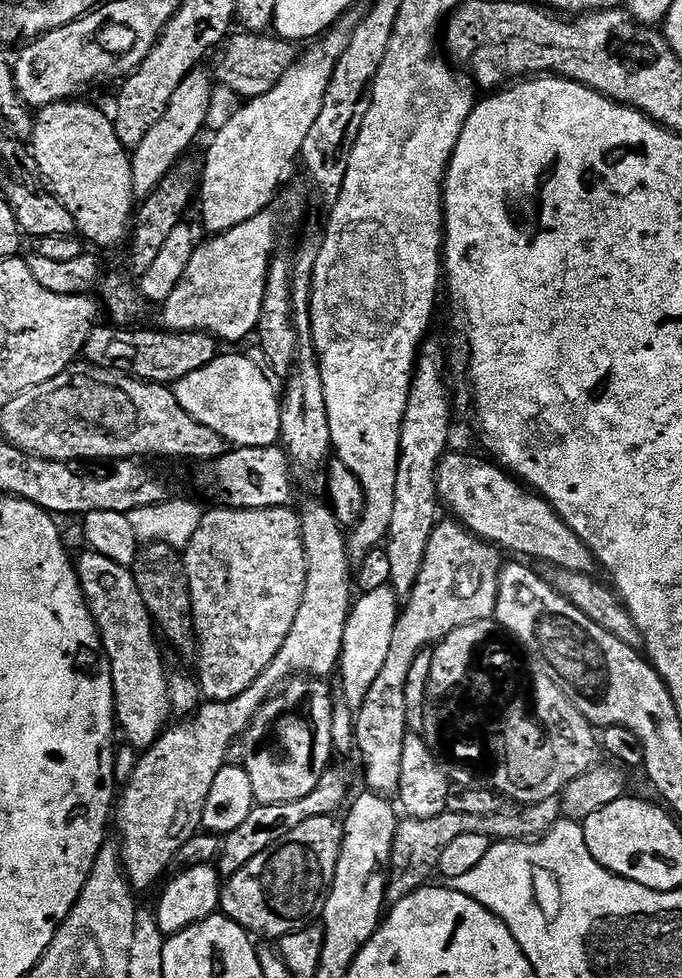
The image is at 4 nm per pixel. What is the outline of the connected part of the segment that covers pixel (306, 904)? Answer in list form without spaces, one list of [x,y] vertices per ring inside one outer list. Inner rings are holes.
[[[335,815],[323,816],[322,818],[310,818],[310,822],[302,822],[302,826],[298,826],[294,830],[290,830],[290,834],[286,834],[286,838],[278,838],[278,842],[274,842],[274,846],[270,846],[266,850],[262,850],[262,854],[258,854],[254,858],[250,858],[250,862],[246,862],[246,866],[242,866],[242,870],[238,870],[238,874],[227,877],[226,883],[220,889],[220,906],[219,911],[223,915],[231,918],[238,926],[242,926],[245,932],[260,936],[273,936],[279,938],[286,934],[294,934],[294,930],[302,930],[309,922],[316,922],[324,915],[324,907],[326,906],[326,898],[332,889],[334,882],[334,874],[338,866],[338,854],[340,847],[344,841],[344,826]]]

